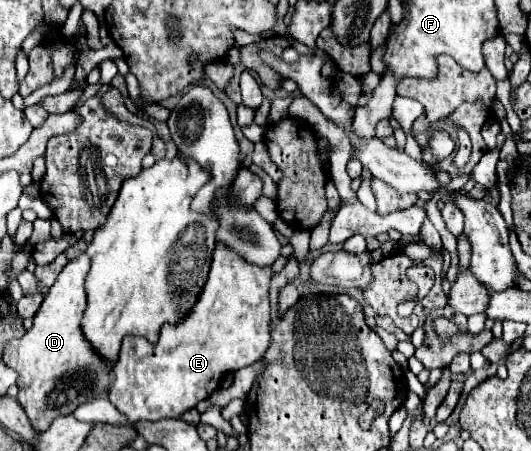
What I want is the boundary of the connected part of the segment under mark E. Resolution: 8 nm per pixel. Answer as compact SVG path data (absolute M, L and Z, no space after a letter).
M216 245L212 269L198 303L190 315L178 325L164 325L156 343L148 343L140 337L124 337L118 367L114 367L114 381L108 391L110 403L126 415L128 423L158 421L164 417L180 417L184 411L196 407L210 395L210 387L218 385L228 371L238 371L258 361L270 345L270 301L268 285L272 279L270 267L256 267L244 261L238 253L224 245Z

